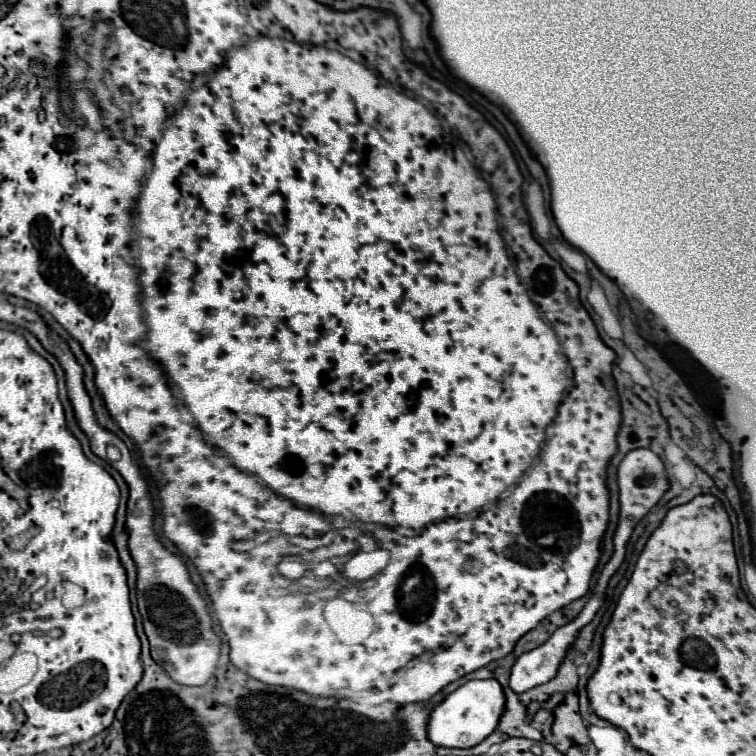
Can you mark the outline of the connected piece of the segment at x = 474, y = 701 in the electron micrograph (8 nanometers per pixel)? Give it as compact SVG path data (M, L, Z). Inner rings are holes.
M495 679L467 681L433 707L427 721L427 739L437 747L475 747L493 733L501 717L501 709L505 709L505 695Z

